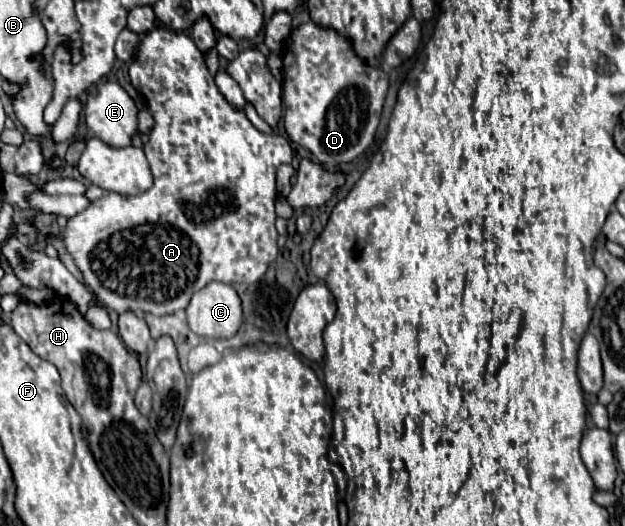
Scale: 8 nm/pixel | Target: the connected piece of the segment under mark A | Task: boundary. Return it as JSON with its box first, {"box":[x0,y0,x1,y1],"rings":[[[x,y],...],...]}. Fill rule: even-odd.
{"box":[61,27,291,317],"rings":[[[157,27],[153,31],[149,31],[141,43],[139,43],[139,51],[137,57],[133,59],[131,67],[129,67],[129,77],[133,87],[143,93],[146,103],[149,103],[149,111],[155,119],[155,127],[151,131],[151,139],[149,143],[143,147],[147,161],[151,165],[155,183],[149,191],[129,197],[129,195],[119,195],[119,193],[107,193],[105,197],[97,199],[95,203],[91,203],[83,213],[75,215],[73,219],[69,219],[65,231],[61,233],[61,239],[69,251],[69,255],[75,259],[75,265],[79,267],[79,271],[85,277],[85,283],[97,293],[97,297],[107,305],[107,309],[113,309],[117,313],[125,313],[125,311],[143,311],[143,313],[151,313],[157,317],[163,315],[171,315],[179,309],[185,309],[189,305],[191,293],[203,289],[203,285],[211,283],[211,281],[223,281],[223,283],[255,283],[259,281],[269,263],[278,255],[278,232],[275,229],[275,173],[277,167],[281,163],[291,163],[291,147],[289,141],[283,141],[279,135],[265,135],[261,131],[257,131],[251,121],[245,117],[243,111],[235,111],[225,97],[219,93],[207,65],[205,65],[205,57],[201,55],[201,51],[195,47],[195,43],[183,35],[183,33],[175,33],[167,27]]]}

